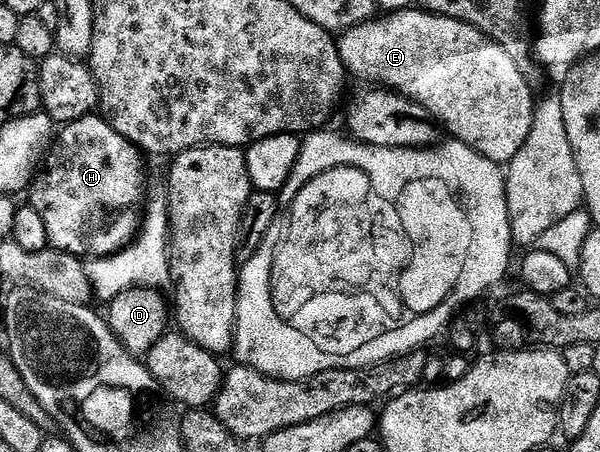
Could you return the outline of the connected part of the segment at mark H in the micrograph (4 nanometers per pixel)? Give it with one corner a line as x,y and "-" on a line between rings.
90,115
85,117
85,125
79,124
78,121
71,122
70,125
64,126
56,134
55,140
43,162
43,168
33,178
33,184
27,193
28,204
35,207
35,211
39,211
39,216
43,218
43,223
47,223
47,235
49,236
49,244
52,248
62,249
64,253
76,253
82,259
96,259
98,257
106,257
114,253
120,252
132,240
132,232
129,233
125,229
113,229
113,224
124,215
125,209
132,207
137,199
139,189
141,187
141,157
142,154
128,141
123,135
119,135
119,131
115,131
107,124
105,118
100,115

